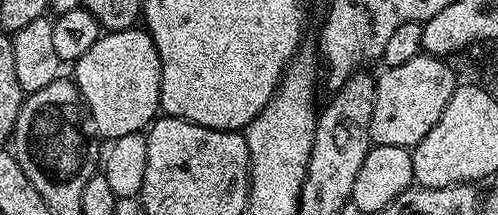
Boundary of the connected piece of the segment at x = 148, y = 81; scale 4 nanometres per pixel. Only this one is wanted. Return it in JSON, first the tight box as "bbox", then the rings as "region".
{"bbox":[74,26,161,141],"region":[[[133,26],[117,32],[105,31],[98,38],[98,42],[94,42],[94,46],[90,46],[90,50],[86,50],[86,54],[82,54],[82,58],[74,62],[74,68],[76,68],[74,83],[91,117],[92,125],[96,127],[101,137],[108,136],[109,141],[114,141],[126,134],[143,133],[148,125],[157,119],[161,111],[160,59],[151,34],[143,27]]]}

